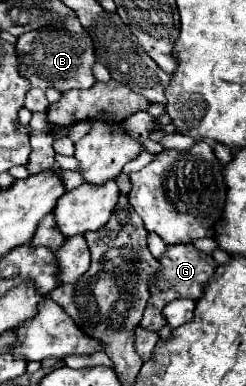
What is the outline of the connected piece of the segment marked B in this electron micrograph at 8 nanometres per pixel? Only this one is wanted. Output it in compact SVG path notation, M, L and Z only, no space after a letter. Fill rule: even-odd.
M70 17L66 25L60 27L42 27L20 35L16 51L20 59L20 73L30 81L30 91L26 93L26 103L24 103L24 107L30 111L48 109L50 103L44 95L48 87L56 87L58 91L64 93L68 89L90 89L96 83L90 69L96 63L94 45L90 35L84 31L84 27L76 17Z

